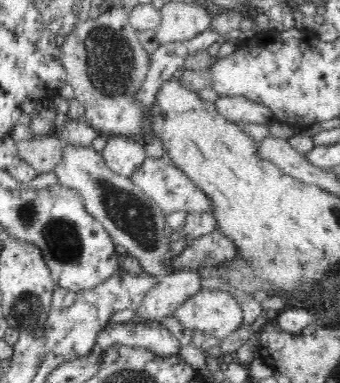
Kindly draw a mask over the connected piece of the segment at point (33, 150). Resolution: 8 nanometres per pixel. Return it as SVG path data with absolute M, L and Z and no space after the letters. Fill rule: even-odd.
M52 133L16 143L18 152L38 174L53 171L63 159L66 144Z

